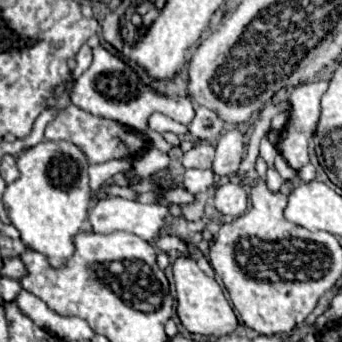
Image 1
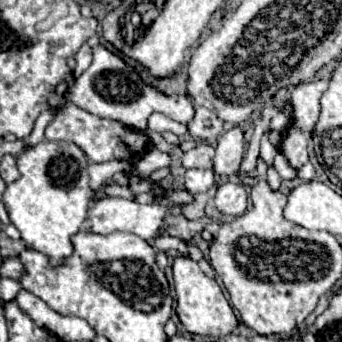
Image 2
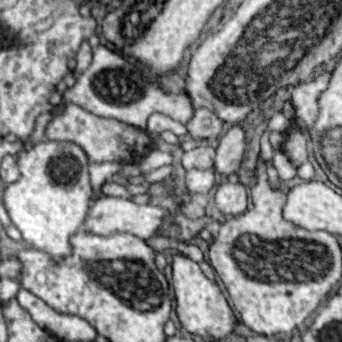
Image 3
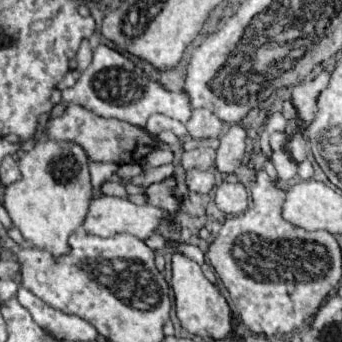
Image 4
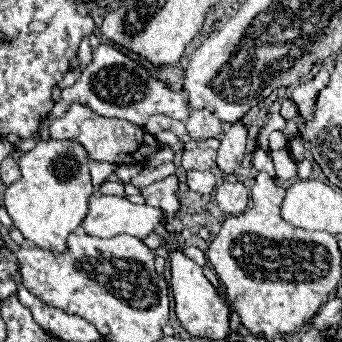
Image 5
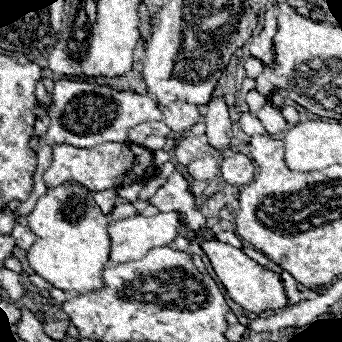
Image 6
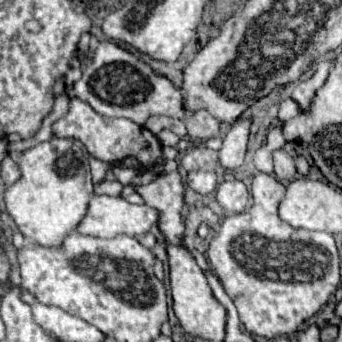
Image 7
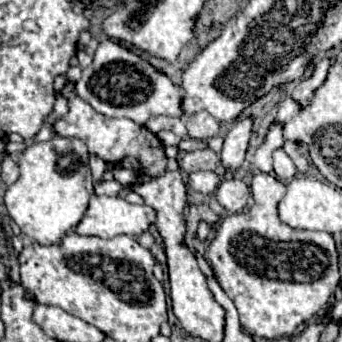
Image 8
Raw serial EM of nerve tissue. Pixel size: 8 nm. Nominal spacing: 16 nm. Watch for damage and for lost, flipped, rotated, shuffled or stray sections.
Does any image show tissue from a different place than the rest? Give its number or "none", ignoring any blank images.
none

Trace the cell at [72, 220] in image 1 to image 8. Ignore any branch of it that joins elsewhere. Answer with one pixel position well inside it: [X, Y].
[55, 189]

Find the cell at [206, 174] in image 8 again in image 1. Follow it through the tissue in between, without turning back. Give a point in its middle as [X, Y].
[195, 180]

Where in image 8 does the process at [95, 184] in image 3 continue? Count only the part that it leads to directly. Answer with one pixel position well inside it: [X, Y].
[98, 167]

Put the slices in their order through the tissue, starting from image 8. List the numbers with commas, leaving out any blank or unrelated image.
8, 7, 6, 5, 4, 3, 2, 1

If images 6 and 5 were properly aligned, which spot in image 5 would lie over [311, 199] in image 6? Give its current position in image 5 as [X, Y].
[288, 253]

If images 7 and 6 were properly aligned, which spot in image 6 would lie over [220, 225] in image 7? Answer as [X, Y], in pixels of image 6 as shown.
[238, 201]

